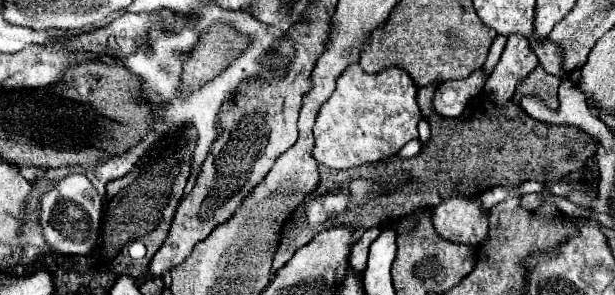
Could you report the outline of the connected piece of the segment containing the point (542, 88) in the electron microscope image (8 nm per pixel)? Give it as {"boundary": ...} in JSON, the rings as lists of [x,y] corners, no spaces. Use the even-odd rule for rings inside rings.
{"boundary":[[[538,65],[530,75],[526,75],[518,83],[516,91],[520,91],[522,95],[538,95],[538,97],[542,97],[546,101],[546,105],[550,109],[558,109],[558,105],[560,105],[558,103],[558,85],[560,83],[562,81],[558,77],[546,73],[542,69],[542,65]]]}

